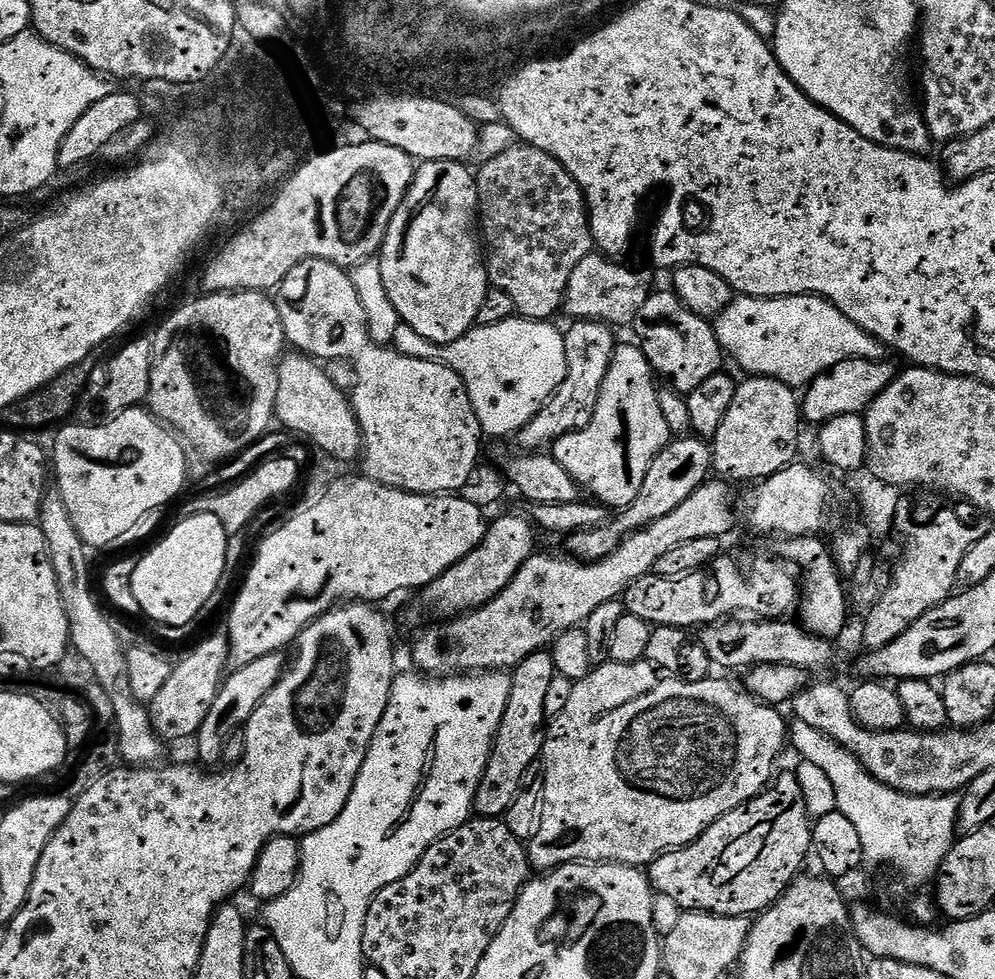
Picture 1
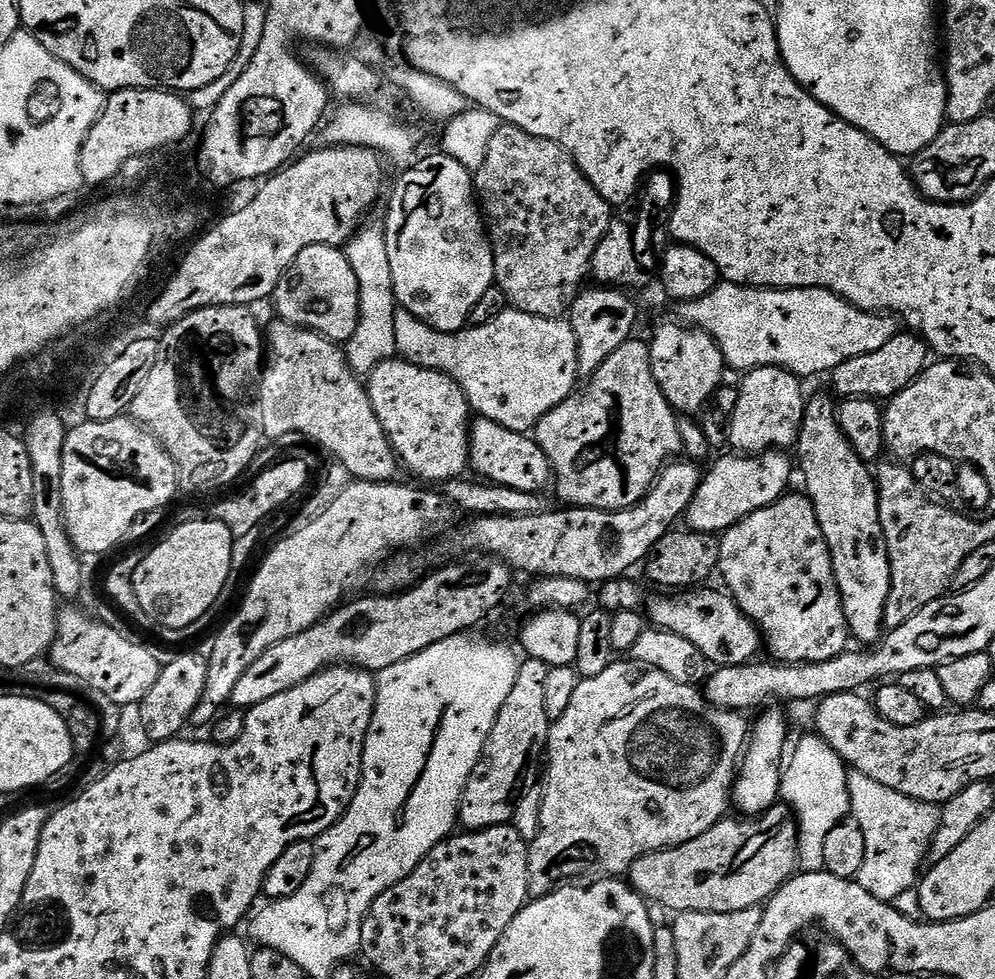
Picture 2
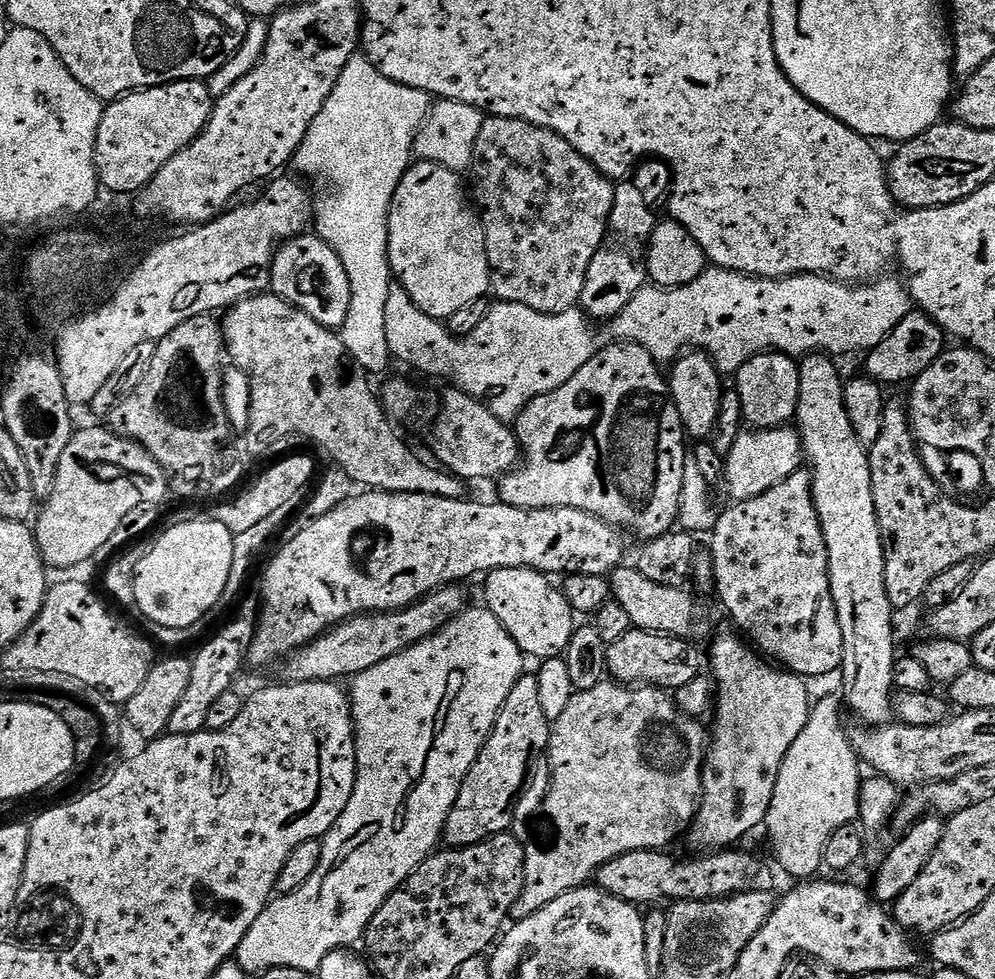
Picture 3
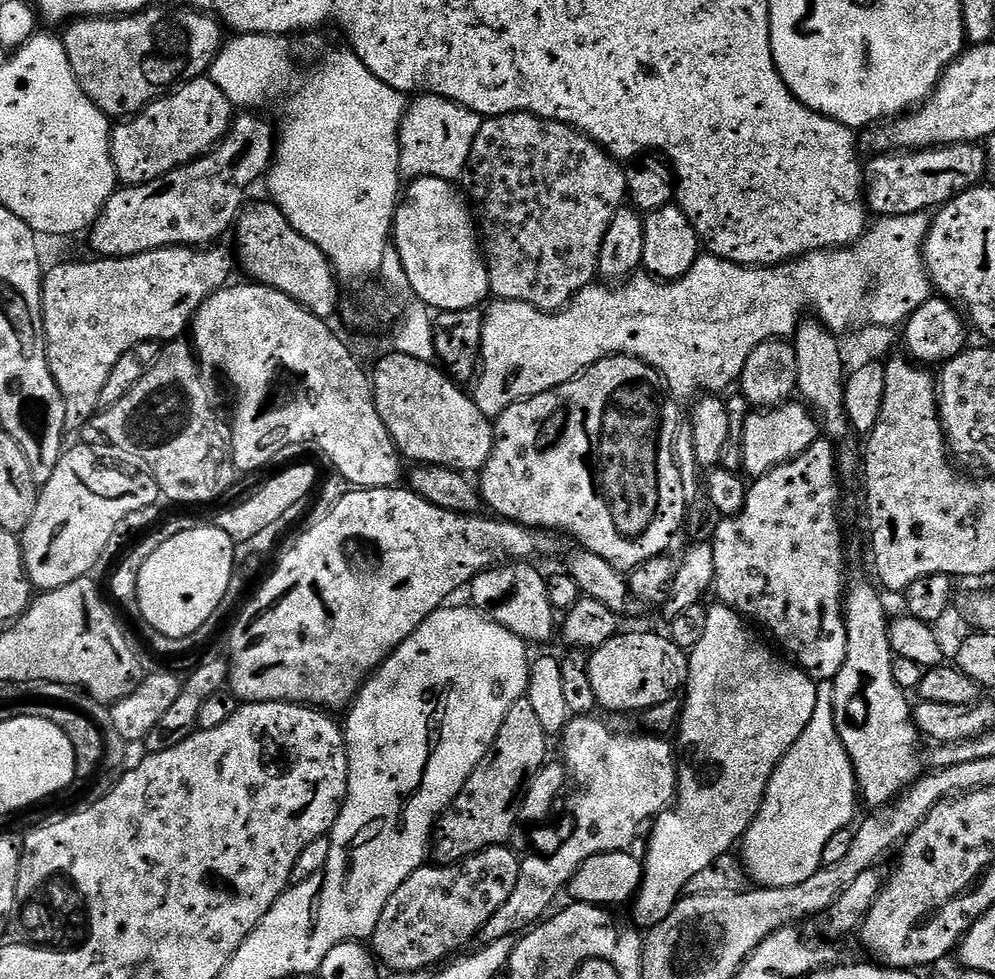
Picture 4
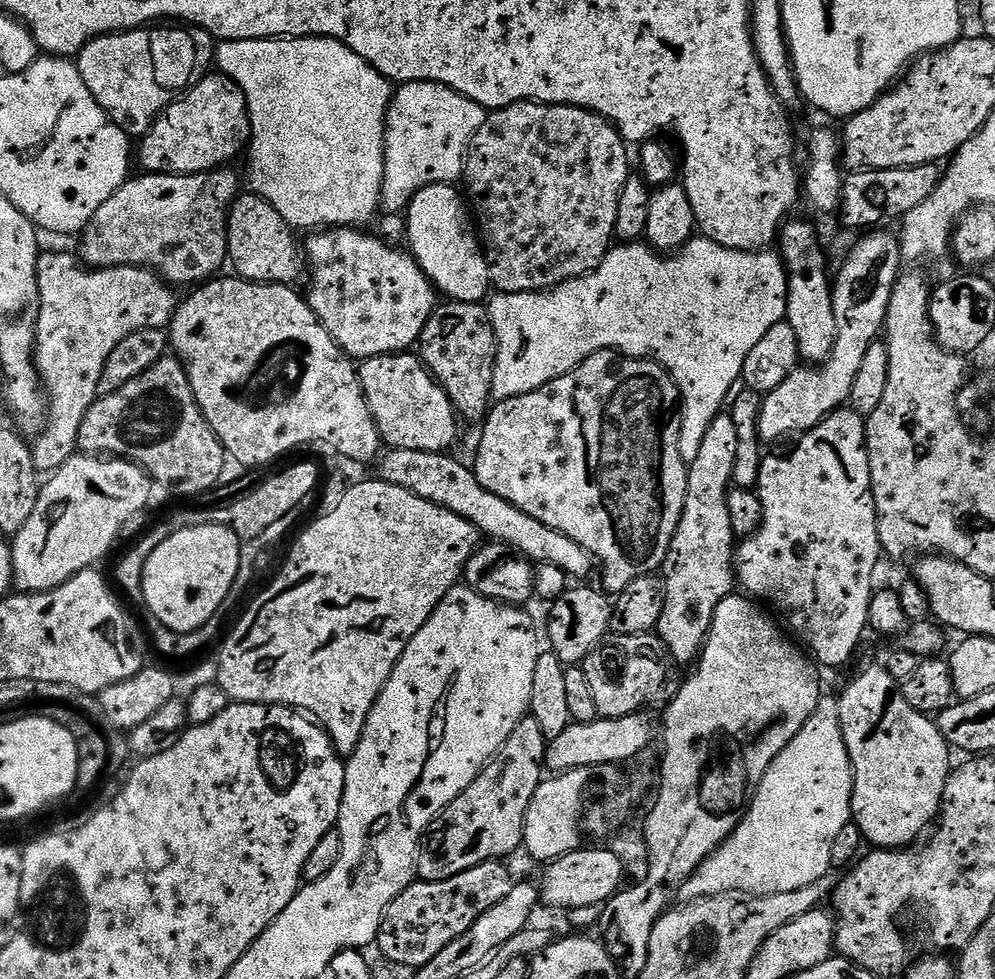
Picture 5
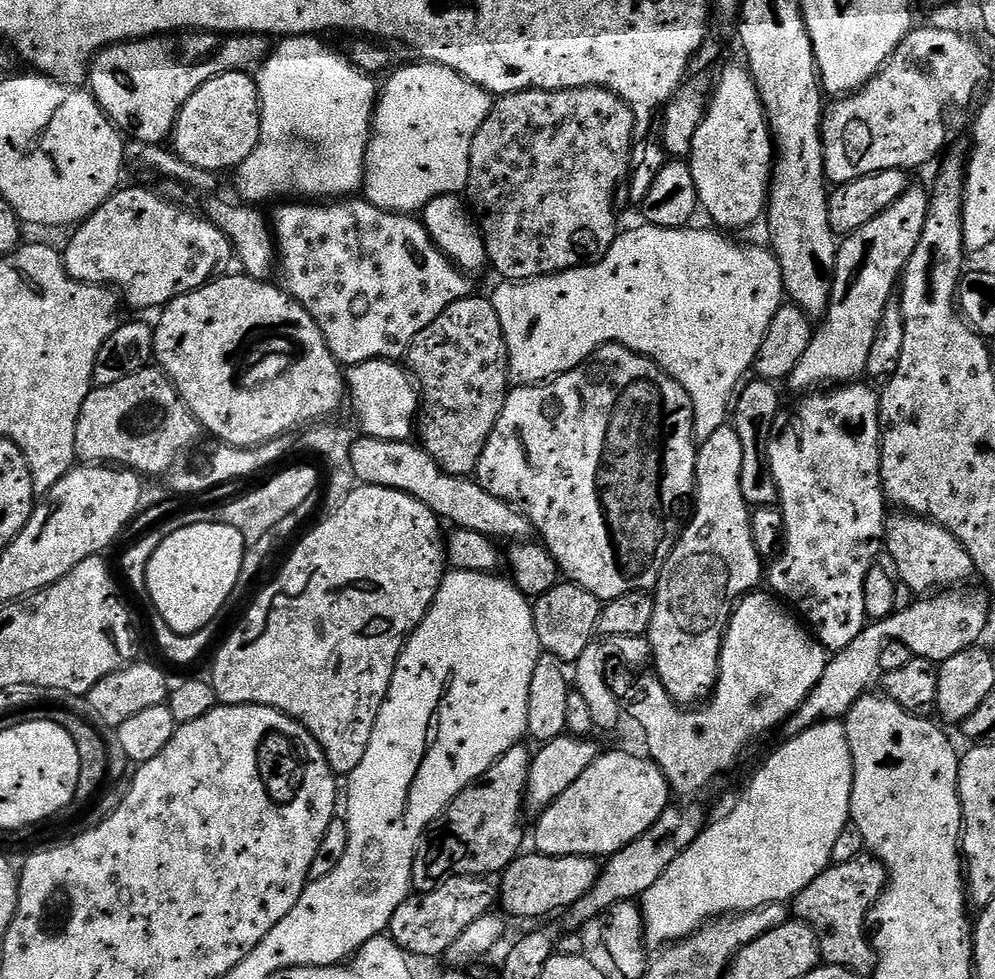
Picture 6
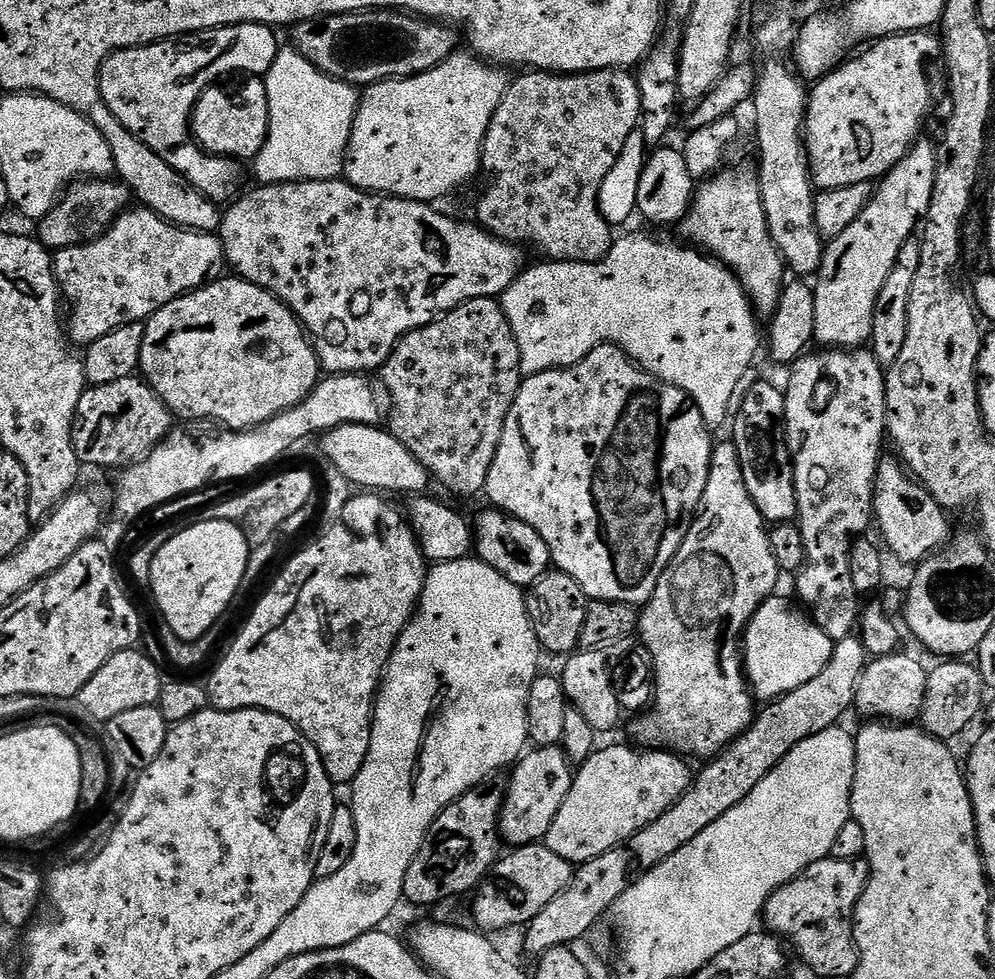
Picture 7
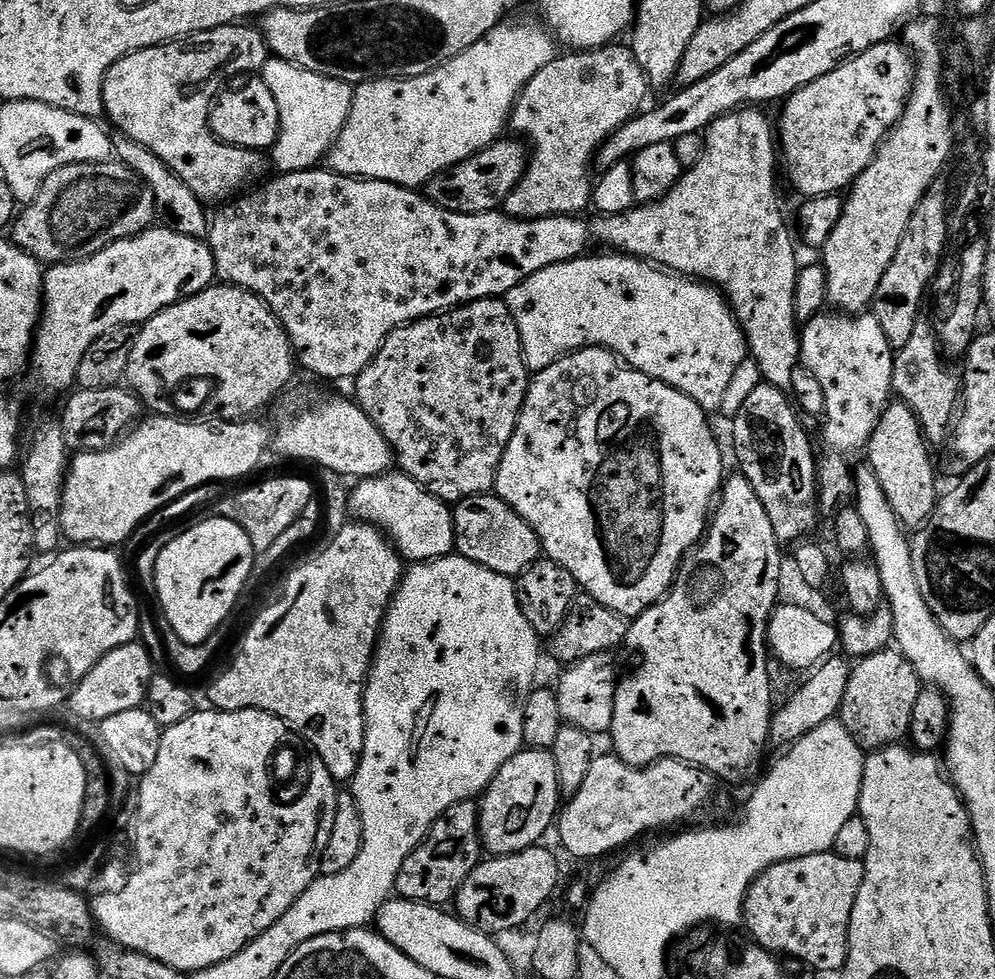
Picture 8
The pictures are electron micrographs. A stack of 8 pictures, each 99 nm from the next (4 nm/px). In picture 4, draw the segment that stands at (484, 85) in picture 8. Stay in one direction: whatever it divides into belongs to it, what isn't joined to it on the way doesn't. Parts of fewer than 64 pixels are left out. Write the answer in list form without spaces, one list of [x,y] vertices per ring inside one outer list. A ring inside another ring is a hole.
[[[420,94],[407,105],[400,124],[400,175],[409,181],[423,176],[453,182],[465,175],[474,138],[478,138],[482,118],[474,110],[444,96]]]

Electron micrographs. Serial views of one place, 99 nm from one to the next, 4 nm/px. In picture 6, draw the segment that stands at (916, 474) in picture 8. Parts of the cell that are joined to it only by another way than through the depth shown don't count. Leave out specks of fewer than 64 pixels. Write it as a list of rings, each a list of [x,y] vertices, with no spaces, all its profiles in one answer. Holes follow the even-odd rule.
[[[900,515],[904,516],[887,517],[883,539],[886,556],[888,552],[899,583],[910,586],[913,594],[932,594],[937,590],[947,590],[971,581],[968,579],[976,572],[974,562],[962,542],[958,542],[958,538],[950,534],[950,530],[922,516]]]

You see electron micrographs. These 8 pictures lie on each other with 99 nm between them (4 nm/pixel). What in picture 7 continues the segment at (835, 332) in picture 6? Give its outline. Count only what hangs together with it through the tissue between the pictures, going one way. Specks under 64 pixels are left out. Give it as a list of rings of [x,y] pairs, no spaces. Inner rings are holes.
[[[917,139],[911,150],[875,185],[862,214],[858,214],[858,218],[854,218],[854,222],[838,234],[838,238],[827,241],[820,270],[814,280],[814,334],[815,343],[821,349],[855,350],[865,347],[872,339],[874,305],[878,303],[878,294],[882,294],[882,286],[886,286],[886,278],[890,278],[890,270],[894,270],[902,246],[913,239],[918,225],[928,213],[930,194],[934,194],[936,145],[931,139],[924,139]]]

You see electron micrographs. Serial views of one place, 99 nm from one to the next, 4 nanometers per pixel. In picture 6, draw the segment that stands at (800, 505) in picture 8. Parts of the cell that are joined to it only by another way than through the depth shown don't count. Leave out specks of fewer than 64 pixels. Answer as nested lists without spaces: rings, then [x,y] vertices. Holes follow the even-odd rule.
[[[756,378],[742,393],[734,415],[734,427],[742,442],[742,494],[753,509],[771,508],[779,501],[778,486],[768,461],[768,440],[774,434],[772,423],[780,412],[780,392],[770,380]]]

